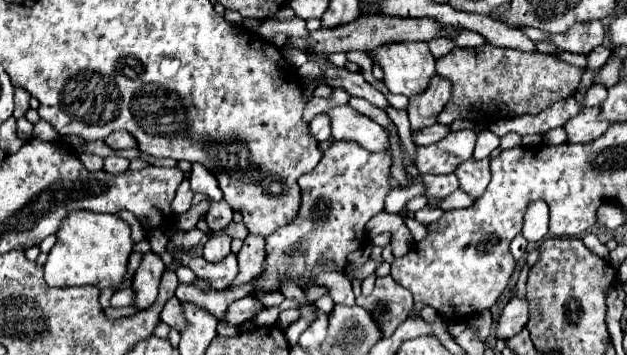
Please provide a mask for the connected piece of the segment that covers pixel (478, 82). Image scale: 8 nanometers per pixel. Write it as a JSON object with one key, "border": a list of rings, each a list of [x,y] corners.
{"border":[[[485,44],[483,48],[453,48],[437,60],[437,72],[453,82],[453,96],[439,114],[439,124],[453,120],[493,122],[497,118],[513,118],[523,114],[539,114],[557,100],[569,98],[579,86],[583,70],[571,66],[557,56],[541,52],[519,52]]]}

